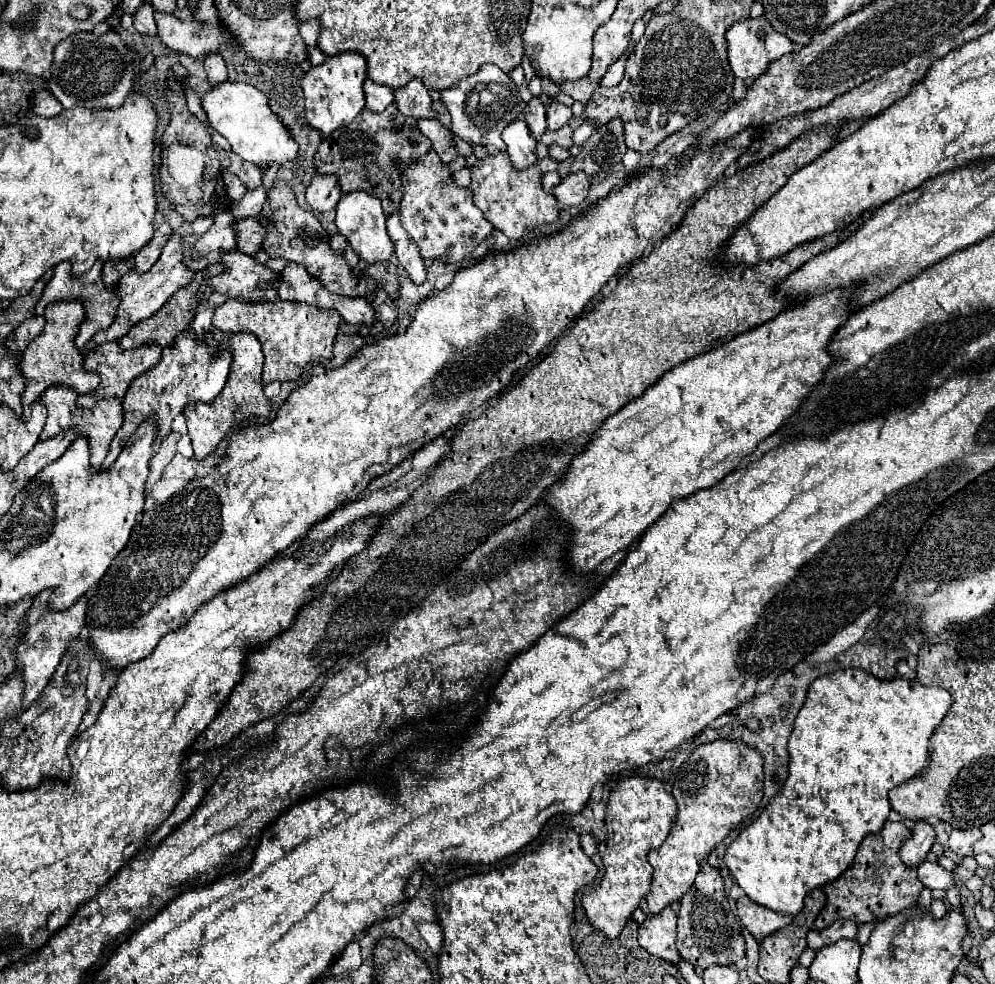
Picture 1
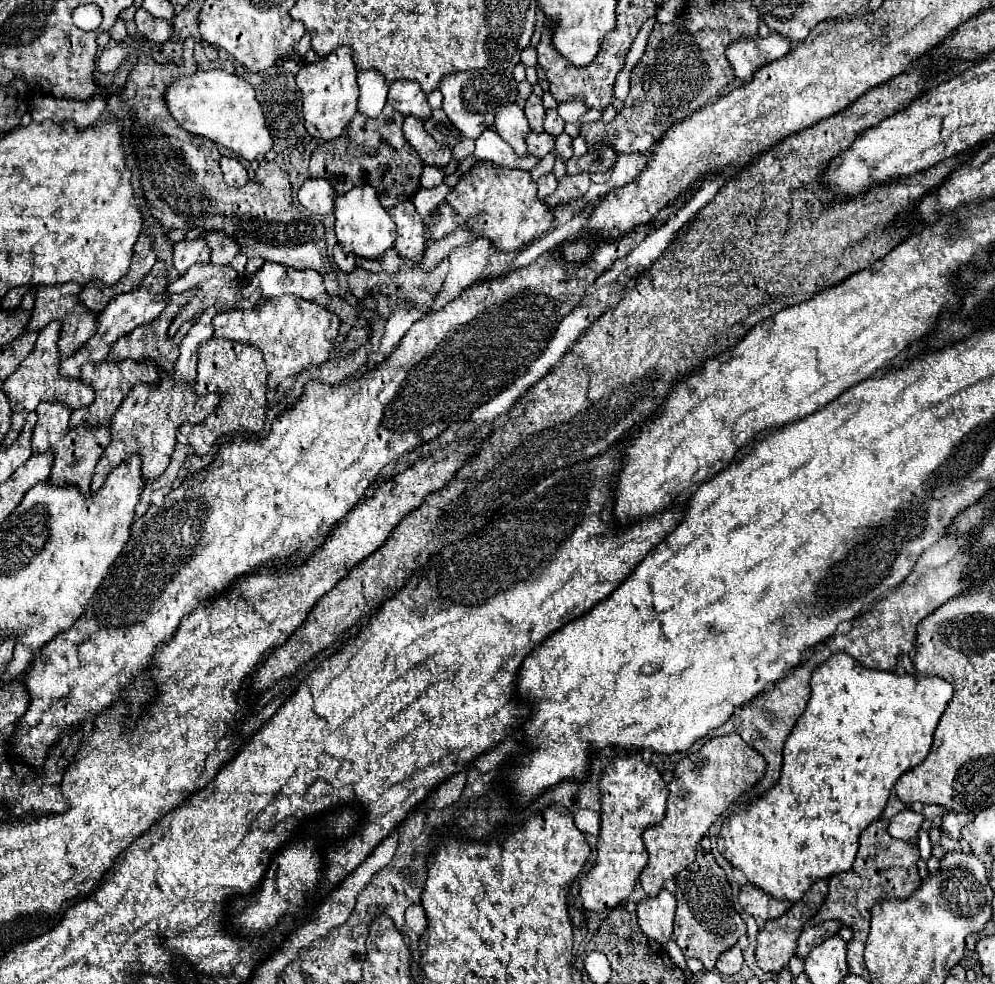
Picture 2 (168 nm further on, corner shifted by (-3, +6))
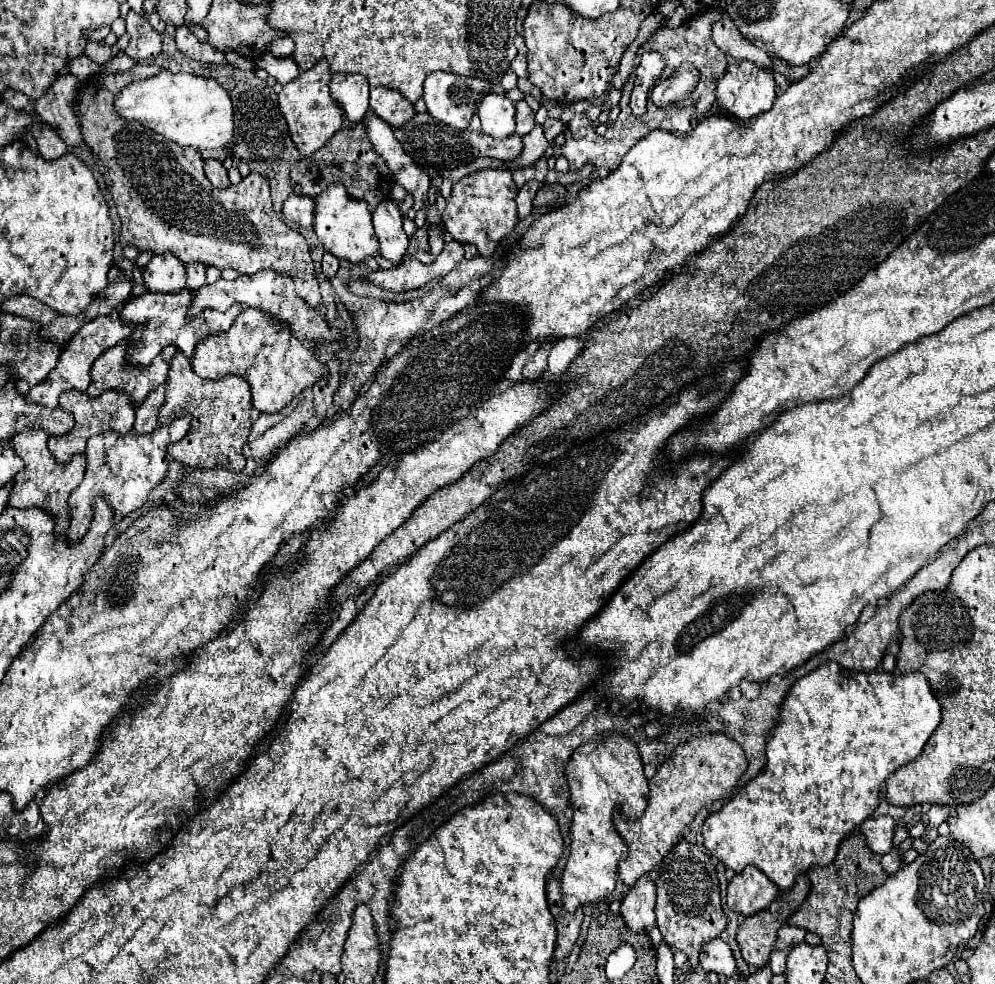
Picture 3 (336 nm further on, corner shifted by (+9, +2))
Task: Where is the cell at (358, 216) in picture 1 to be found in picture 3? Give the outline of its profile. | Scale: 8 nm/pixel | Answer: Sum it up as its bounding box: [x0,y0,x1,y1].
[313,185,379,265]

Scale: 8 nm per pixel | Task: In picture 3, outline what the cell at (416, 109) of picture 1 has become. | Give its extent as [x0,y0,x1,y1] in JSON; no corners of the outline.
[369,87,415,127]

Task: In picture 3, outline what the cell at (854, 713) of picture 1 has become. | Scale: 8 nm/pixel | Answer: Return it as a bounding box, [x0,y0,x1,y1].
[701,661,941,891]

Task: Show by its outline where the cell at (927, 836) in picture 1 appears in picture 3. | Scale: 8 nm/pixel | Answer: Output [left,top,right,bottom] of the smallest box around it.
[859,815,895,855]

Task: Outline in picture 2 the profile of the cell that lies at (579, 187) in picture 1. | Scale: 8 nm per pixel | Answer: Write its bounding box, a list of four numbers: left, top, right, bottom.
[545,173,589,207]

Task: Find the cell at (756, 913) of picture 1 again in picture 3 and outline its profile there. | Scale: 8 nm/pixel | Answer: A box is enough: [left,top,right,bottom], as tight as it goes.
[727,865,779,917]

